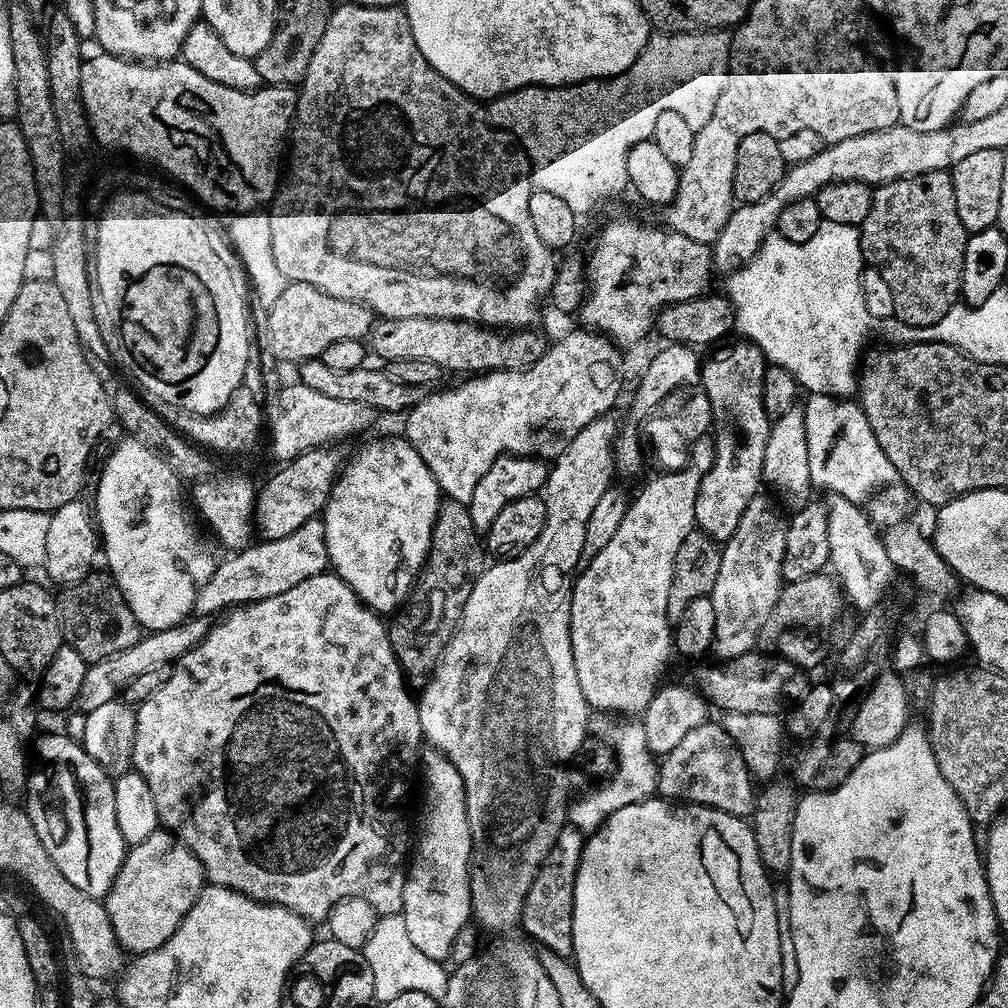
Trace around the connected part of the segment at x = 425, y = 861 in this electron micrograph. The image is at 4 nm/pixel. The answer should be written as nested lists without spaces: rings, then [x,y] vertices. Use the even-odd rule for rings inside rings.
[[[428,750],[422,756],[422,780],[424,776],[424,809],[420,812],[418,832],[424,837],[415,841],[414,851],[404,877],[404,903],[402,914],[406,918],[406,930],[414,941],[414,946],[426,954],[426,958],[447,961],[460,931],[472,920],[472,899],[470,898],[470,869],[472,866],[472,835],[470,822],[466,814],[466,790],[462,782],[462,774],[441,752]]]

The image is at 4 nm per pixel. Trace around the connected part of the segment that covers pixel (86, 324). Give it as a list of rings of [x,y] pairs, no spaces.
[[[80,214],[68,217],[56,238],[56,242],[52,244],[51,249],[54,254],[53,281],[55,285],[58,286],[58,290],[61,291],[62,298],[66,300],[66,306],[69,307],[74,328],[79,332],[80,343],[93,359],[97,361],[99,361],[98,359],[105,359],[107,361],[110,353],[106,344],[106,336],[102,324],[101,330],[98,322],[99,315],[92,285],[92,274],[86,266],[86,244],[83,220],[84,217]]]

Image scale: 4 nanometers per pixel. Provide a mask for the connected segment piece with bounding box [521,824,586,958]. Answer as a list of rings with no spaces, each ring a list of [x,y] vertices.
[[[566,824],[555,839],[550,854],[543,860],[538,874],[531,883],[523,903],[521,929],[523,933],[541,947],[553,950],[562,957],[570,958],[573,952],[573,902],[574,882],[581,866],[586,843],[585,835]]]

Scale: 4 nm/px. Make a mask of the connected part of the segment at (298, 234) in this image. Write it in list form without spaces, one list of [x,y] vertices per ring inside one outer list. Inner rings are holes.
[[[362,2],[356,4],[344,4],[341,8],[333,7],[328,14],[326,22],[326,34],[322,34],[322,42],[318,42],[318,50],[314,50],[314,58],[310,58],[310,66],[306,70],[304,79],[298,85],[298,95],[296,97],[296,114],[294,123],[290,129],[290,144],[292,140],[292,165],[287,165],[286,179],[282,187],[277,191],[271,205],[268,217],[270,218],[270,246],[274,250],[274,262],[278,262],[278,270],[282,270],[285,281],[306,282],[334,298],[342,298],[346,302],[359,302],[365,304],[377,317],[389,320],[390,318],[446,318],[447,320],[470,320],[474,324],[487,326],[496,330],[528,330],[540,320],[540,303],[545,303],[546,297],[551,293],[556,281],[556,269],[558,260],[555,260],[553,249],[538,238],[538,233],[534,230],[534,221],[530,219],[530,194],[534,190],[532,182],[532,166],[528,163],[528,155],[524,153],[524,148],[515,136],[493,126],[487,119],[486,108],[475,96],[467,96],[462,89],[454,86],[418,50],[418,42],[414,42],[414,34],[410,30],[408,15],[399,3],[392,3],[390,6],[366,6]]]

